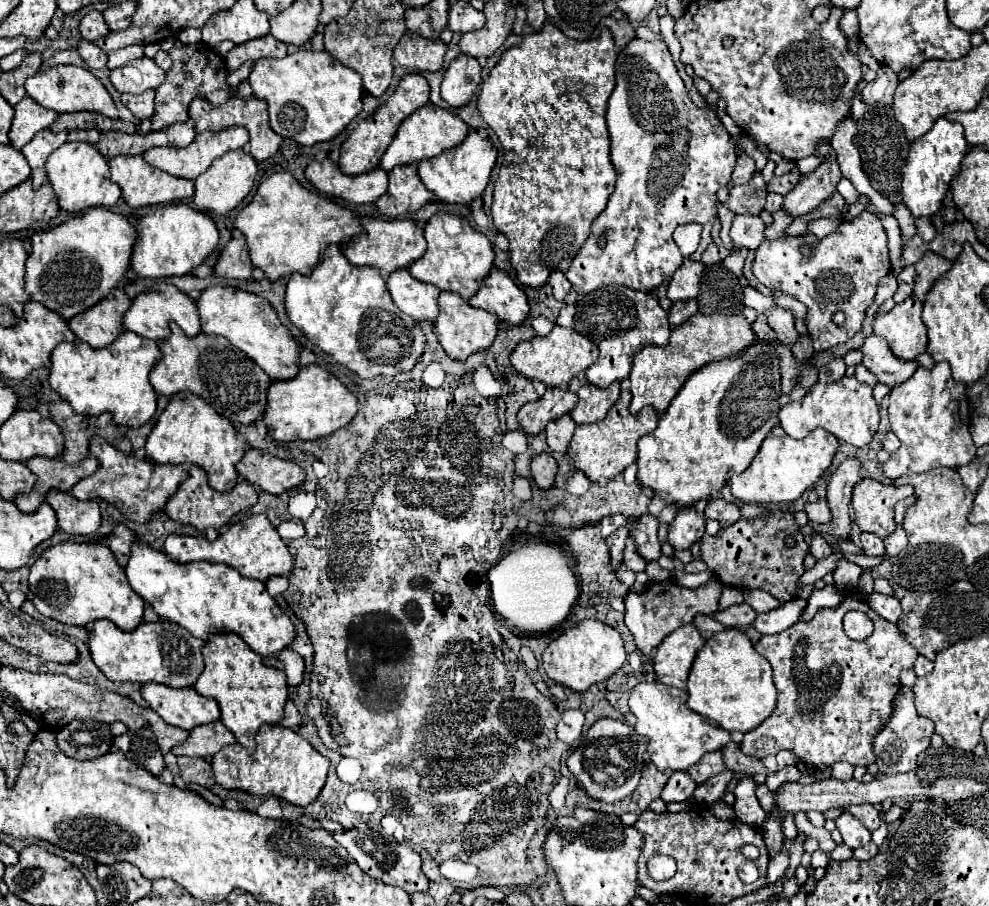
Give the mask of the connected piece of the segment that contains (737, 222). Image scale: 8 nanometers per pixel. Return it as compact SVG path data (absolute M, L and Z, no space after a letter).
M736 216L730 228L730 238L736 246L746 248L748 252L756 252L756 248L764 240L766 224L758 216Z

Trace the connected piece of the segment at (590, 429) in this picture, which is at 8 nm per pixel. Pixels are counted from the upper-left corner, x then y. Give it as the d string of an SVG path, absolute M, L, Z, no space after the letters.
M622 390L620 398L616 400L616 404L612 404L612 410L608 410L606 418L592 424L578 424L574 430L568 456L574 468L584 472L592 482L598 482L598 478L614 478L616 474L624 472L624 468L636 460L638 438L656 428L658 422L656 410L646 406L638 414L630 414L628 404L630 404L630 392Z

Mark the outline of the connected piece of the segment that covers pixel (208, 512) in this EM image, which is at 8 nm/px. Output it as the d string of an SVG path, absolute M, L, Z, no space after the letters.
M190 466L188 480L184 482L184 486L180 486L180 490L172 498L168 498L168 502L164 506L164 512L172 520L178 520L178 522L184 522L184 524L192 524L198 530L206 530L210 526L214 526L218 530L220 526L228 524L230 518L236 516L240 510L254 506L256 500L258 500L258 494L252 488L252 484L248 484L246 480L240 480L228 494L222 494L222 492L216 492L216 490L212 490L208 486L208 474L206 474L204 468Z

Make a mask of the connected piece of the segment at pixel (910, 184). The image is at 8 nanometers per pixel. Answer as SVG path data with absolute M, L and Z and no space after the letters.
M938 118L922 138L910 142L908 156L902 164L902 198L910 208L912 216L932 216L942 206L944 194L950 186L950 180L960 172L960 162L968 152L968 142L964 138L964 130L958 122L950 122L946 118Z

